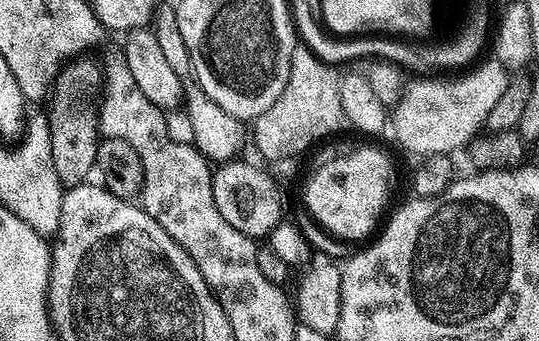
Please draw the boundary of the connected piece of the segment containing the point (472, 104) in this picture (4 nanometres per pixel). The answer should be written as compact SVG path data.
M486 59L455 75L458 76L455 80L418 78L415 84L405 87L401 99L392 108L392 132L394 128L399 142L408 151L415 152L418 158L454 154L457 148L465 149L479 135L492 106L496 106L512 79L508 69L497 60Z

